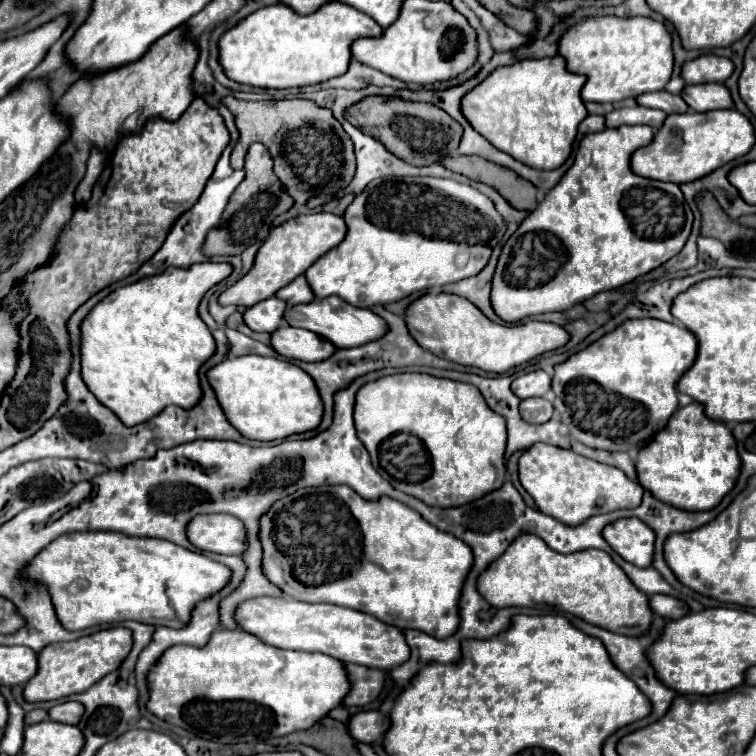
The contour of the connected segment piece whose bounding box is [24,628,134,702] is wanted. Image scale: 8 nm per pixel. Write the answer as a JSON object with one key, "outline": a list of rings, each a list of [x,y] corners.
{"outline":[[[108,628],[72,642],[50,644],[38,654],[38,672],[26,684],[24,698],[28,702],[42,702],[86,692],[86,688],[102,680],[102,676],[114,672],[114,668],[120,668],[122,660],[126,660],[126,656],[130,654],[132,644],[132,632],[126,628]]]}

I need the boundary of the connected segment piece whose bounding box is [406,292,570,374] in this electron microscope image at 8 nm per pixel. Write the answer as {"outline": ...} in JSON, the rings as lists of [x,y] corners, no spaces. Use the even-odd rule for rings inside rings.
{"outline":[[[444,292],[424,294],[414,300],[406,310],[406,324],[414,340],[432,354],[496,374],[506,372],[518,364],[526,364],[546,352],[558,350],[570,340],[570,334],[562,326],[550,322],[528,320],[524,324],[510,326],[496,324],[488,320],[470,300]]]}

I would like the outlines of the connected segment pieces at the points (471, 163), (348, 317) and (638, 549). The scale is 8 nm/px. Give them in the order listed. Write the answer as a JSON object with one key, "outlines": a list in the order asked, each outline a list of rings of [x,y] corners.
{"outlines":[[[[446,156],[442,164],[452,172],[468,176],[470,180],[478,180],[488,186],[494,186],[518,210],[530,212],[536,206],[534,184],[530,184],[528,180],[520,178],[516,172],[504,166],[498,166],[480,156],[454,156],[454,158]]],[[[328,296],[322,300],[314,300],[310,304],[298,304],[286,310],[284,320],[290,326],[296,328],[306,328],[310,332],[316,332],[318,336],[330,340],[336,348],[354,348],[354,346],[362,346],[366,342],[374,342],[380,340],[386,334],[386,320],[382,320],[378,314],[374,314],[372,310],[364,310],[364,308],[354,308],[350,304],[346,304],[344,300],[340,300],[338,296]]],[[[622,518],[604,528],[604,540],[630,564],[640,568],[652,566],[654,530],[638,518]]]]}

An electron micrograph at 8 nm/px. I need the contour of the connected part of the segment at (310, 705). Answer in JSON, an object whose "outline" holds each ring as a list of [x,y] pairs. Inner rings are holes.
{"outline":[[[220,630],[212,634],[204,648],[172,646],[162,654],[150,672],[150,700],[146,708],[160,720],[182,726],[206,740],[222,744],[262,742],[312,728],[344,702],[350,686],[348,672],[340,660],[326,654],[282,650],[244,630]]]}

